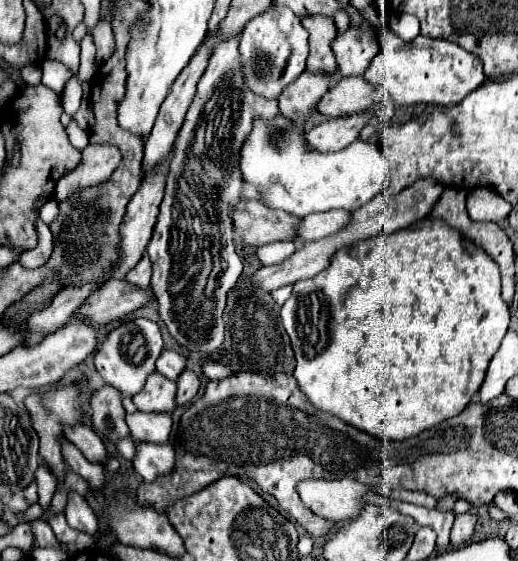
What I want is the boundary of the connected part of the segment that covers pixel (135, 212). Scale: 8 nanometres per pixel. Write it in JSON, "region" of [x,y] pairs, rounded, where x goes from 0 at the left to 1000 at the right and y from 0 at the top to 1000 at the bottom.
{"region":[[[332,273],[320,280],[320,287],[313,287],[305,298],[297,298],[278,319],[274,319],[274,330],[270,337],[263,340],[263,348],[251,355],[247,362],[247,376],[243,376],[243,387],[239,387],[239,398],[236,398],[236,415],[232,415],[232,437],[236,437],[236,462],[232,462],[232,472],[220,480],[220,487],[212,494],[224,494],[224,497],[236,497],[270,462],[274,462],[274,451],[290,430],[290,419],[293,419],[293,408],[301,401],[301,387],[305,387],[305,369],[313,362],[313,351],[317,351],[317,330],[320,330],[320,308],[324,308],[324,298],[328,298],[328,287],[332,287]]]}

